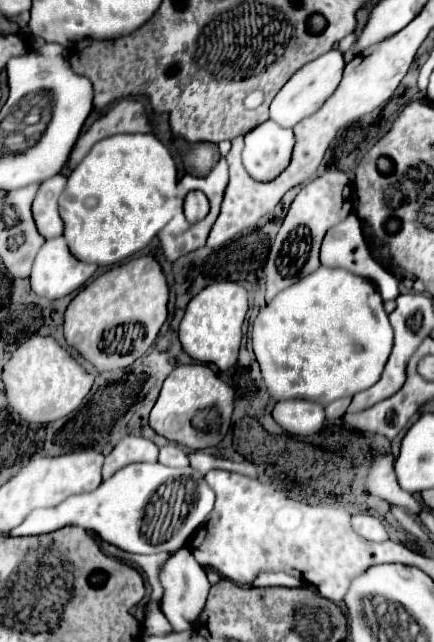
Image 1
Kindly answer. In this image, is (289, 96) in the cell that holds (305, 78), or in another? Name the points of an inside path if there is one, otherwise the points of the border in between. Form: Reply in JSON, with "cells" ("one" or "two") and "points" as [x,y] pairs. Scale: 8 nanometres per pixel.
{"cells":"one","points":[[296,87]]}

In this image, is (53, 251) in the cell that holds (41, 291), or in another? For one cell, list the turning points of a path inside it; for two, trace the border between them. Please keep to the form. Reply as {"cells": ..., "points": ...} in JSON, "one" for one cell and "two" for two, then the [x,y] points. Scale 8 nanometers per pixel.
{"cells":"one","points":[[39,281]]}

